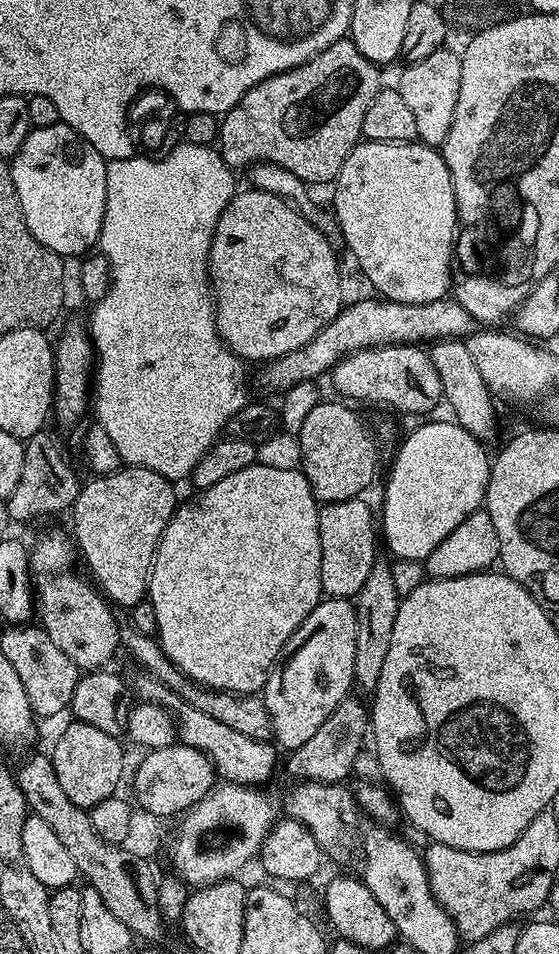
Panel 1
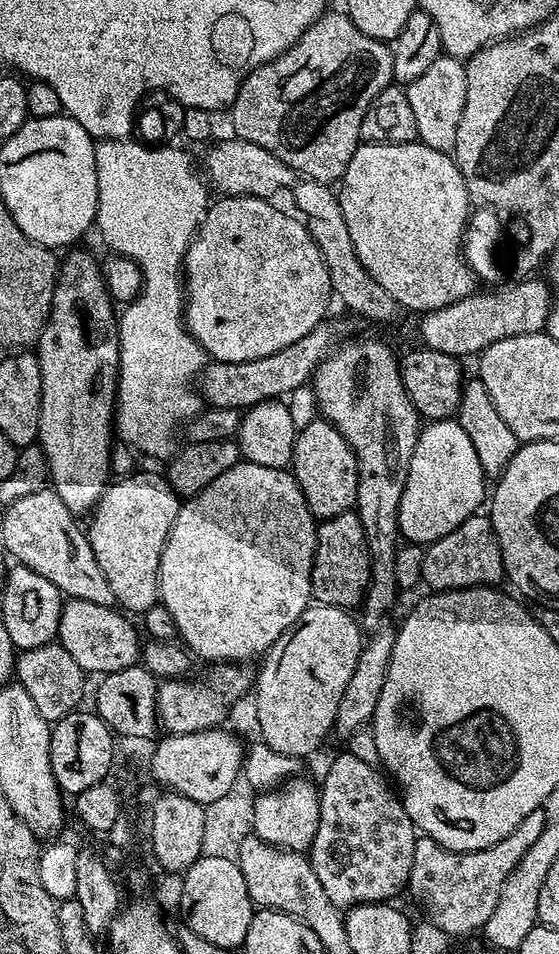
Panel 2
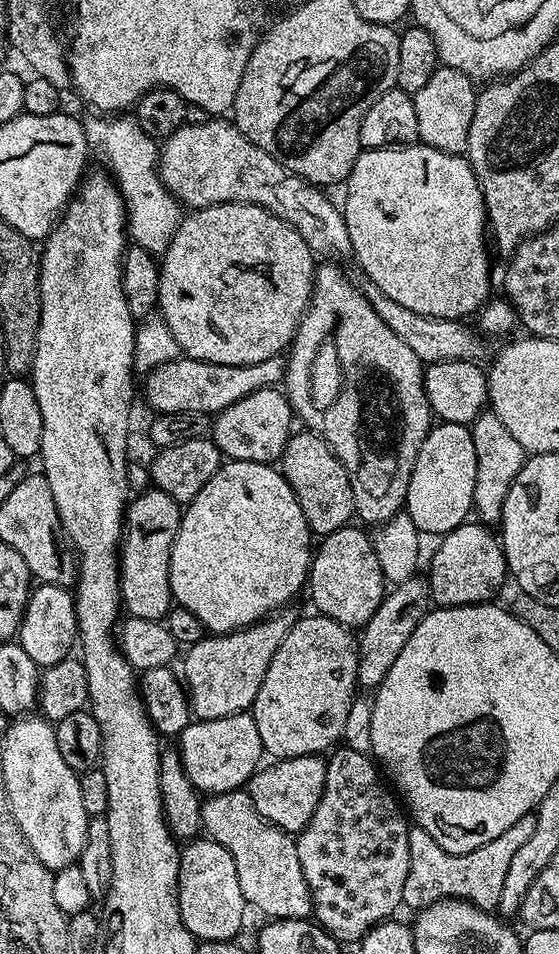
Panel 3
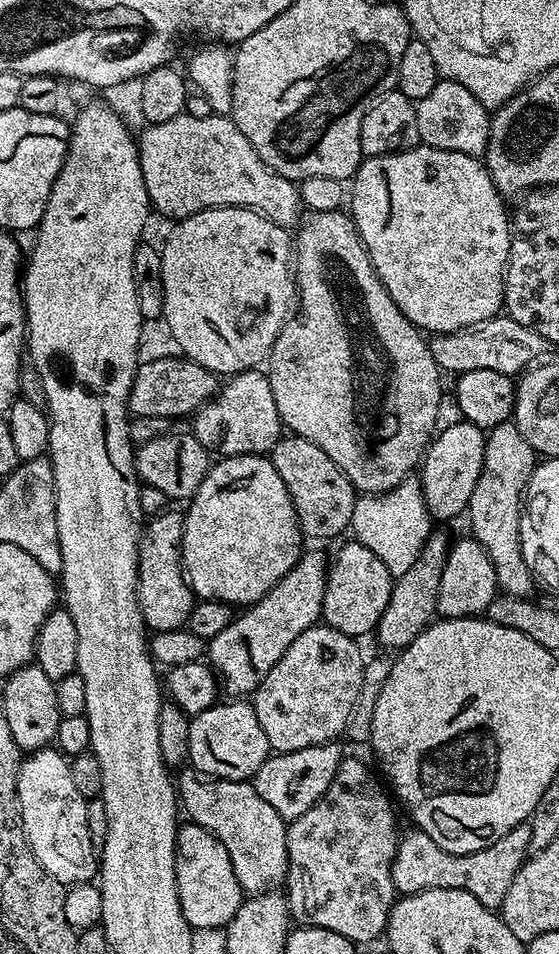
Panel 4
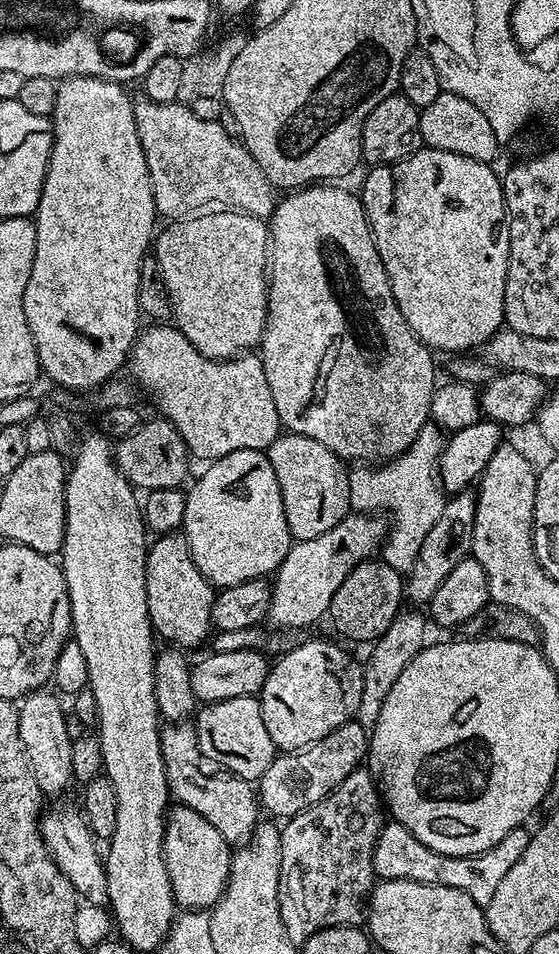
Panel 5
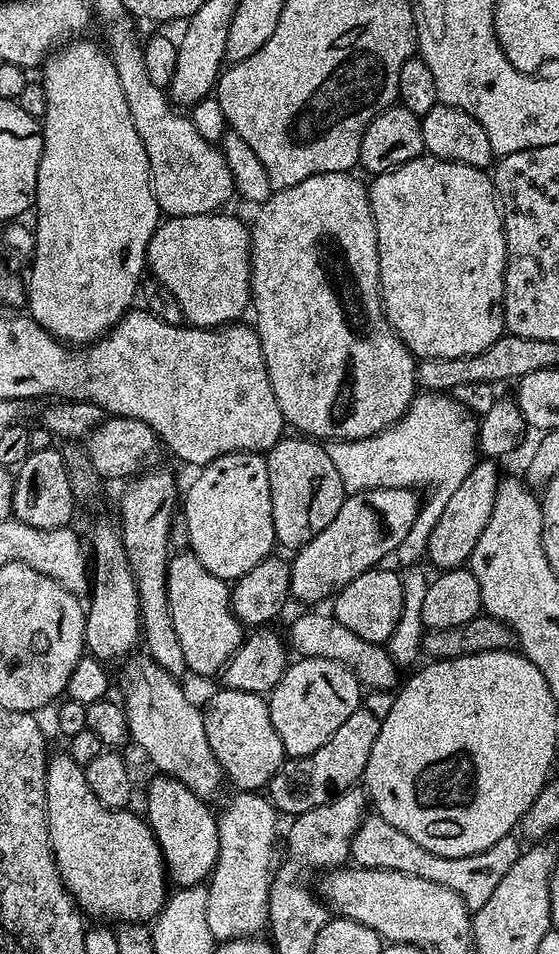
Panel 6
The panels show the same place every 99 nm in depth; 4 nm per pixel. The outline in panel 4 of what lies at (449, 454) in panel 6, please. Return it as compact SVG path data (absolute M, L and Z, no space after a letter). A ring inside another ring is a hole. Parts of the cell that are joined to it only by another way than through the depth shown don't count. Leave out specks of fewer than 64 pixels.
M419 479L404 480L383 494L360 494L356 497L350 525L351 535L356 535L353 536L355 543L371 550L394 578L406 574L406 570L414 566L422 546L433 531L434 521L426 510Z

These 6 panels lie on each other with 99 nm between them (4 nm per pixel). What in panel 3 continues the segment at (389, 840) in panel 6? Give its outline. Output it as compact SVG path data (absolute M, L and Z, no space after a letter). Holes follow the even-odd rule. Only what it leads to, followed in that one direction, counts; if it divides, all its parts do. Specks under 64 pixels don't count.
M535 812L522 814L510 830L498 834L486 846L478 846L478 850L470 850L462 854L454 854L442 850L426 830L419 826L408 829L410 838L410 874L406 874L406 886L402 886L403 907L419 910L428 908L439 900L465 900L475 908L485 910L498 909L498 894L502 894L502 881L506 879L506 870L514 854L531 836L534 835Z

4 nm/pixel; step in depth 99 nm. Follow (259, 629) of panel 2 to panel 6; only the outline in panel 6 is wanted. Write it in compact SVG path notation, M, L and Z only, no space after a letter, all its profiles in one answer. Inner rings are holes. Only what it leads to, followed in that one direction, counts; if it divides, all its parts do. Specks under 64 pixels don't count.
M231 452L219 456L199 469L196 481L182 496L182 519L189 530L188 548L210 574L234 582L246 570L254 570L258 562L273 555L277 547L274 514L270 506L270 474L268 461L259 452Z

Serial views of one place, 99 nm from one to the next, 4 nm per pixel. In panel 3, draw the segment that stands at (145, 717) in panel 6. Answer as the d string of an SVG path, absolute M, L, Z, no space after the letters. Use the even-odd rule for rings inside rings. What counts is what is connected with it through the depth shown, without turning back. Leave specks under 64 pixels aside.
M247 791L217 792L209 795L201 803L202 828L211 839L217 840L226 850L230 850L230 858L234 858L234 866L238 870L238 883L242 885L245 905L265 912L272 920L307 920L313 915L312 895L306 886L306 878L302 874L302 862L298 862L298 850L295 839L283 832L278 826L266 822L262 814L248 797Z

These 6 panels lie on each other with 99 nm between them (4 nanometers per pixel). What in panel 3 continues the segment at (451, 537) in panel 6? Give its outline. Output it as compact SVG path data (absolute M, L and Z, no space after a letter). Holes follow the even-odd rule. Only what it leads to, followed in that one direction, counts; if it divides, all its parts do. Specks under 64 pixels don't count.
M419 575L411 576L406 582L395 585L385 595L378 610L374 610L374 618L370 618L370 622L363 625L358 636L356 682L361 689L375 690L380 687L386 674L390 674L390 666L394 666L398 654L402 654L402 646L406 646L410 634L414 634L414 626L418 626L418 622L422 622L422 618L429 610L428 581Z

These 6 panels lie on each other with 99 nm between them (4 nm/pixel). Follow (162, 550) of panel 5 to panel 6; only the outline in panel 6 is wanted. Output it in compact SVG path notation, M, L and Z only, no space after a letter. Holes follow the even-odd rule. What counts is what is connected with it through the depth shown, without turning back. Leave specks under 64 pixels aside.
M180 550L169 559L168 609L182 645L182 655L191 675L212 676L221 671L228 659L233 656L246 635L240 619L232 613L232 598L229 581L210 574L198 562L191 550Z

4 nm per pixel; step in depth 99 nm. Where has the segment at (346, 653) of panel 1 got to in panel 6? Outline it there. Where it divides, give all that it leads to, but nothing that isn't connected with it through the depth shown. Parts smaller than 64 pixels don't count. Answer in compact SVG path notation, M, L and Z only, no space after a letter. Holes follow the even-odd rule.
M296 658L266 699L270 722L274 722L278 738L282 738L285 757L299 758L314 754L318 746L326 746L330 734L362 707L362 685L346 665L330 658Z

